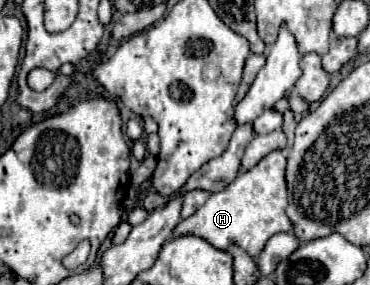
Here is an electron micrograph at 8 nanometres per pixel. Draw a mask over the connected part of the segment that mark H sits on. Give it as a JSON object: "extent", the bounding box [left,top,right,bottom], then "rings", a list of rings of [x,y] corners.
{"extent":[175,150,293,258],"rings":[[[273,150],[255,168],[239,174],[225,190],[211,194],[211,198],[189,218],[179,222],[175,236],[195,234],[205,238],[211,246],[227,250],[229,246],[241,246],[249,256],[259,258],[267,240],[279,232],[293,232],[293,222],[287,218],[287,180],[285,180],[287,158],[283,150]]]}

